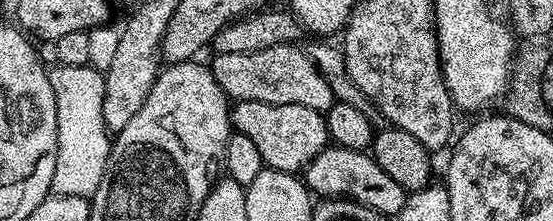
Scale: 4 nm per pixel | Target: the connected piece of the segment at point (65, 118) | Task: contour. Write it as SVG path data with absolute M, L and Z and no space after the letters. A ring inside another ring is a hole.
M55 66L50 71L52 93L56 95L56 137L58 152L56 153L56 173L52 173L51 192L68 197L84 197L90 199L100 185L110 160L111 132L104 125L104 101L106 100L106 76L101 70L93 71L93 66L63 67Z

